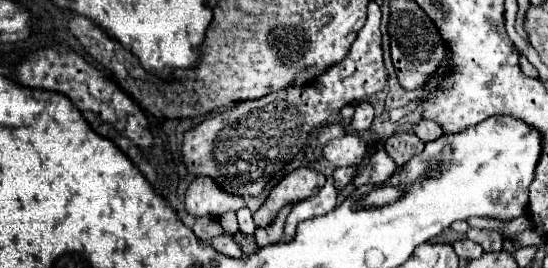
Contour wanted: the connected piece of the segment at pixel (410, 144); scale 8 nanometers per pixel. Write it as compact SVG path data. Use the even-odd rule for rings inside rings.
M391 136L385 142L385 150L387 154L395 160L395 164L401 168L405 162L409 162L409 158L413 158L415 154L419 154L423 150L423 142L417 136Z

